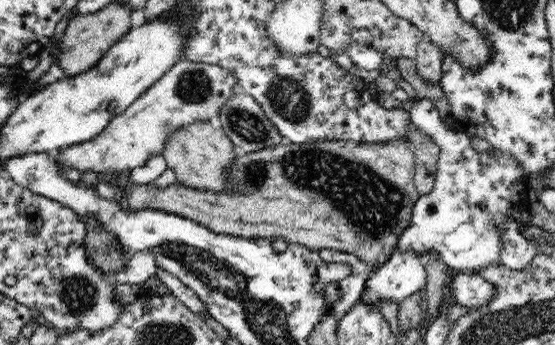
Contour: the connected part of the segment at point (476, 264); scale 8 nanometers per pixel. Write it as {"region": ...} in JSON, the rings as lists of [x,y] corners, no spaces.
{"region":[[[412,98],[410,120],[427,135],[433,138],[441,149],[437,163],[436,181],[434,188],[428,194],[419,195],[415,202],[410,225],[408,225],[397,240],[394,252],[408,252],[413,250],[417,254],[436,252],[440,260],[456,273],[476,273],[488,268],[490,264],[501,264],[500,250],[502,250],[503,225],[508,219],[521,223],[521,212],[526,210],[529,203],[528,176],[524,175],[523,168],[504,151],[492,150],[490,154],[480,154],[471,146],[469,136],[444,125],[443,118],[438,114],[428,99]]]}

